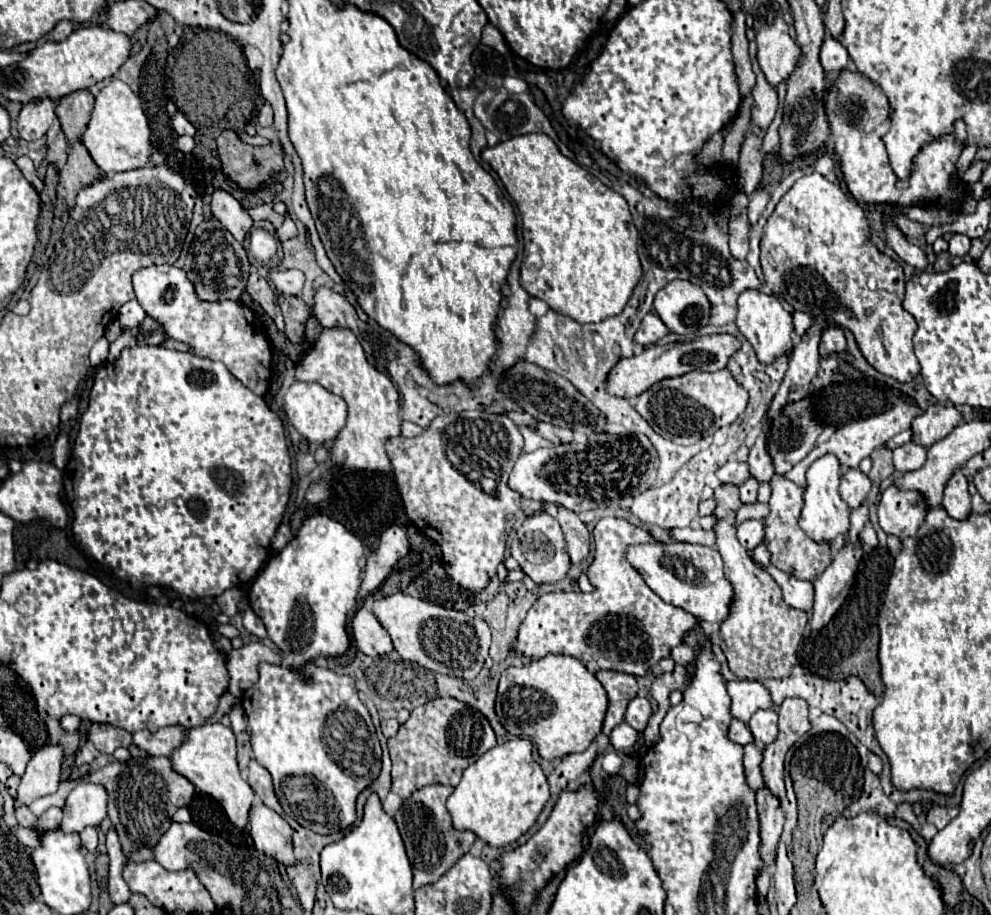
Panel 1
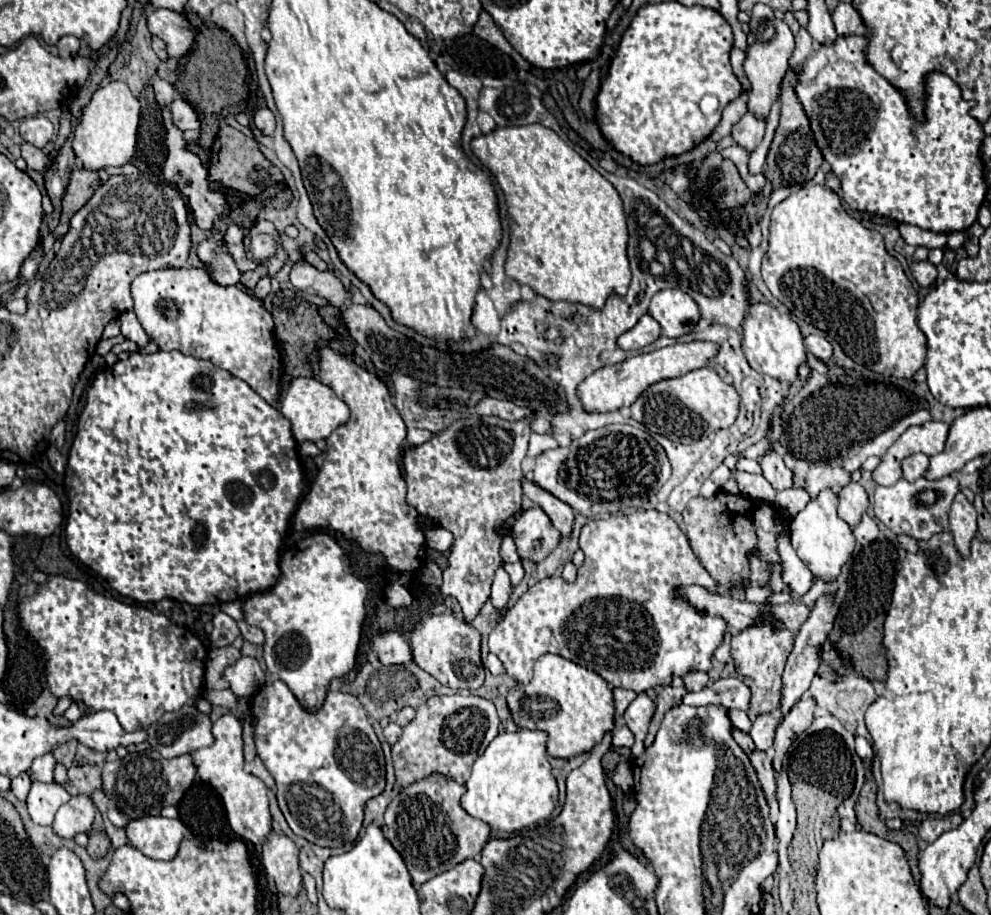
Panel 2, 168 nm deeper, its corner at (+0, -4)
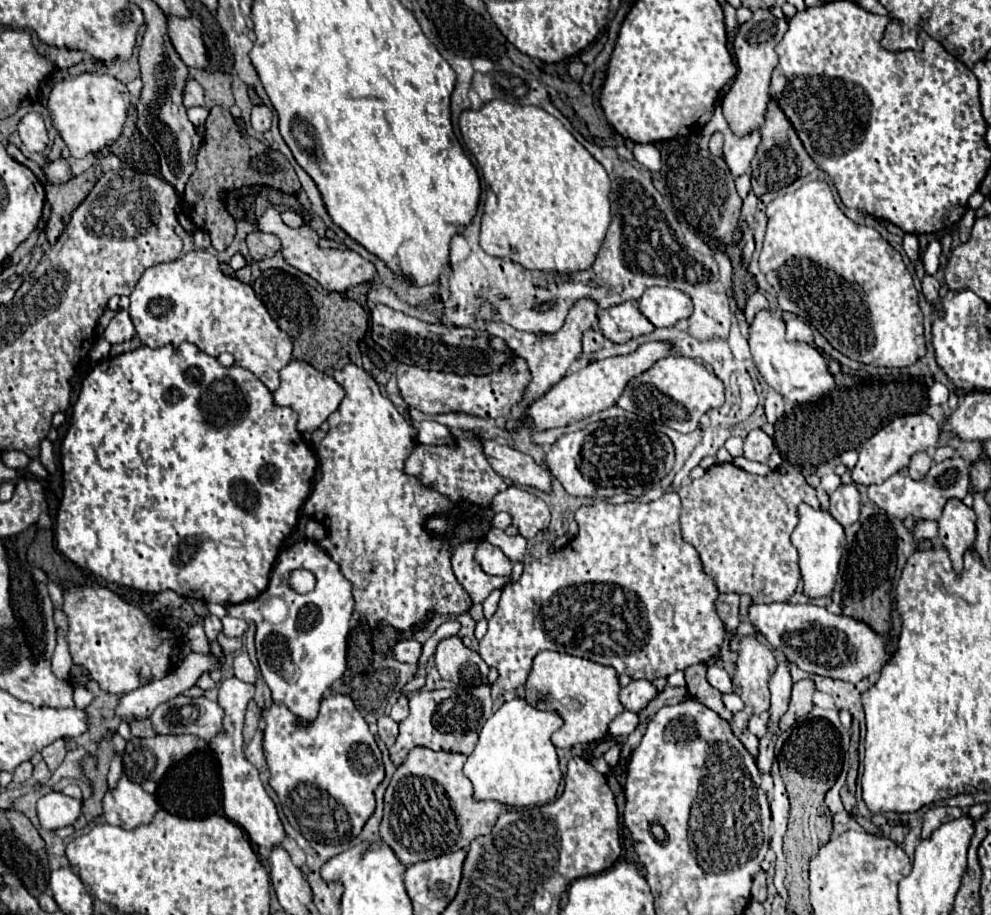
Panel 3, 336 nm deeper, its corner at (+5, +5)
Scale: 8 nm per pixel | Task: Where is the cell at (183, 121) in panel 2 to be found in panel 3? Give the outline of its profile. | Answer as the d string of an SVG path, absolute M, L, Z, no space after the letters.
M189 79L187 85L185 85L183 105L185 105L187 109L191 109L191 107L199 107L199 105L205 105L205 91L203 91L203 87L201 87L197 81L193 81L193 79Z

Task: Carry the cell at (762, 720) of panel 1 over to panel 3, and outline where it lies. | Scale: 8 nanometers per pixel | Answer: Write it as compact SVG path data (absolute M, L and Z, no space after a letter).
M767 711L751 715L749 717L749 731L761 739L767 733L767 721L769 721L769 713Z

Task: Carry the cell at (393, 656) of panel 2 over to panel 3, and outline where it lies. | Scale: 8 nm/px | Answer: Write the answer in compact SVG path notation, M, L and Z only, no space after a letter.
M401 639L397 641L389 653L397 659L397 661L405 661L405 663L417 663L419 655L421 655L421 643L417 643L415 639Z

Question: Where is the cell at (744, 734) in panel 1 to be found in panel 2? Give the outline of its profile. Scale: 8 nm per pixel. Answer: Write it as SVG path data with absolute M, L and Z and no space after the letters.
M728 710L728 716L730 716L730 720L732 720L732 724L734 724L736 728L740 728L740 730L744 730L744 732L750 730L752 722L750 722L750 718L748 718L748 714L746 714L744 710Z

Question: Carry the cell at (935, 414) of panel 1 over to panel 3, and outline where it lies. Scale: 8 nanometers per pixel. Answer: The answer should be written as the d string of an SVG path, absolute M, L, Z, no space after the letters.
M913 413L893 419L889 425L885 425L879 433L875 433L859 451L859 463L853 469L853 481L859 485L873 485L883 483L891 475L903 471L909 465L909 457L917 451L935 449L939 439L939 425L937 421L927 413Z

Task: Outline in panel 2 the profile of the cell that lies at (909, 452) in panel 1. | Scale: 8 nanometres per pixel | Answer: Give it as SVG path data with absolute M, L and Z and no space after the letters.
M912 454L902 462L902 472L908 482L922 478L926 470L928 470L928 456L926 454Z

